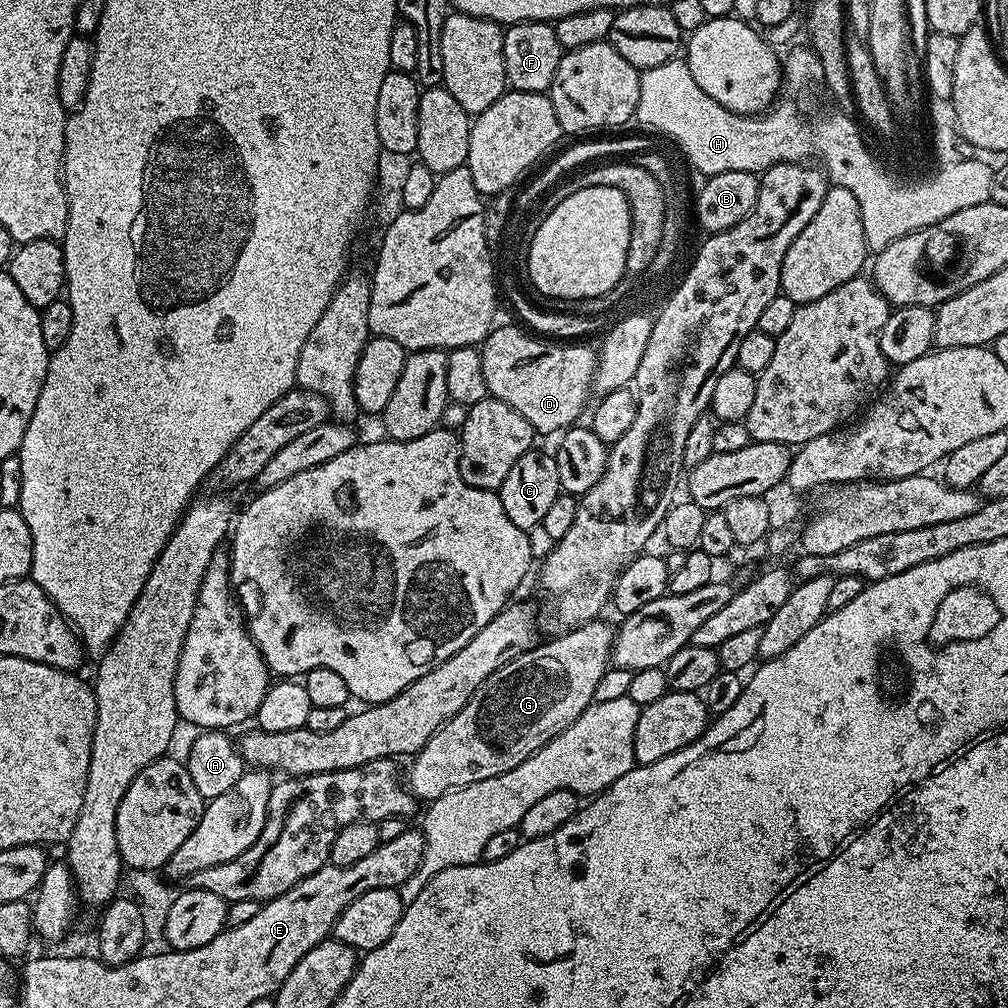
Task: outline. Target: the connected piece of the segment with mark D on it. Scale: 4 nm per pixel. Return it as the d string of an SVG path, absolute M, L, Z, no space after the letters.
M502 324L493 327L479 345L489 397L514 406L514 410L530 422L533 433L560 434L573 427L584 407L585 412L589 407L588 391L592 388L592 379L595 381L598 376L597 349L587 348L584 342L549 342L529 334L523 327Z

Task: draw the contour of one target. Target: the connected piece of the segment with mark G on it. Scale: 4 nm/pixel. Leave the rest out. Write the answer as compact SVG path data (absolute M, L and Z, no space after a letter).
M597 618L563 633L557 640L537 643L528 652L518 654L506 666L502 666L426 742L421 752L411 757L412 769L406 772L406 784L413 796L420 802L437 800L455 788L470 786L470 782L482 782L482 778L494 778L498 774L506 774L506 770L514 770L514 766L522 766L530 754L542 750L550 738L558 738L566 726L570 726L594 703L595 691L602 676L608 672L612 662L612 644L616 640L613 625L608 625L604 618Z

